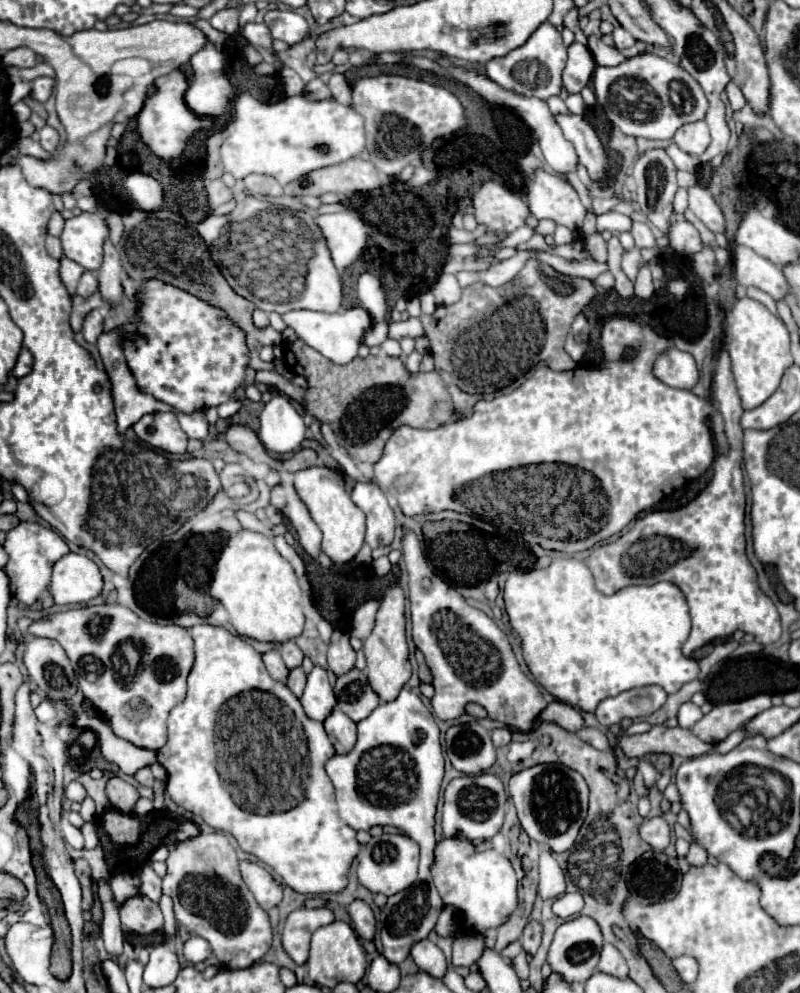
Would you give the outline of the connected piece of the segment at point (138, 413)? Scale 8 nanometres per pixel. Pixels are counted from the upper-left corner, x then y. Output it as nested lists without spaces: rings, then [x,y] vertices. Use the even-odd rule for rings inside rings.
[[[126,324],[122,328],[122,332],[106,332],[98,338],[96,342],[96,348],[100,352],[100,358],[102,358],[102,364],[106,368],[106,374],[110,378],[110,384],[112,384],[112,400],[114,400],[114,410],[116,410],[116,420],[118,420],[118,432],[124,434],[130,426],[134,426],[144,414],[150,414],[150,412],[164,412],[164,410],[172,410],[168,404],[162,404],[160,400],[154,400],[154,396],[150,394],[142,394],[138,392],[136,384],[134,384],[134,378],[132,378],[132,372],[128,370],[126,366],[126,360],[124,360],[124,352],[122,352],[122,340],[126,338],[134,338],[134,328],[136,324]]]

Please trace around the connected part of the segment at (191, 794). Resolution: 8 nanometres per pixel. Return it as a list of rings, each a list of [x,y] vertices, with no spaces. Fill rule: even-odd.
[[[210,624],[192,626],[190,634],[196,646],[196,662],[188,676],[188,694],[182,704],[170,710],[168,742],[158,750],[158,762],[168,772],[168,782],[166,782],[168,796],[178,806],[200,816],[212,828],[232,834],[244,852],[268,864],[292,890],[300,894],[342,892],[348,884],[348,872],[350,872],[352,860],[358,854],[360,844],[356,842],[356,830],[350,828],[348,824],[342,824],[334,808],[334,786],[330,784],[330,778],[326,776],[324,766],[336,752],[326,736],[324,726],[310,720],[304,714],[300,700],[290,692],[290,688],[284,682],[270,678],[262,662],[262,656],[244,638],[234,636],[228,630],[216,628]],[[220,720],[222,720],[222,728],[228,726],[226,746],[216,746],[216,740],[218,740],[216,726],[220,728]],[[298,722],[302,724],[302,730],[304,730],[302,748],[300,748],[300,724]],[[250,778],[254,780],[252,786],[248,786]],[[258,788],[260,788],[260,796],[256,796],[256,800],[260,800],[262,804],[260,808],[254,808],[256,806],[254,790]]]

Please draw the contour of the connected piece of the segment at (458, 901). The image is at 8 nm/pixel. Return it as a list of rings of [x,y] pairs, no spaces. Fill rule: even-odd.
[[[442,840],[436,844],[436,864],[432,868],[432,876],[436,882],[436,888],[444,900],[444,904],[452,904],[460,910],[460,914],[464,916],[464,924],[468,926],[468,930],[472,932],[486,932],[488,928],[498,928],[506,916],[516,908],[518,900],[516,900],[516,874],[512,864],[508,862],[508,858],[496,850],[484,850],[484,852],[474,852],[474,846],[468,840]]]

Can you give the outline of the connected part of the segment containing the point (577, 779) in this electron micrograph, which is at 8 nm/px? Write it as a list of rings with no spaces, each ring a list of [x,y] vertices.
[[[538,764],[514,774],[508,792],[518,810],[520,824],[532,840],[544,842],[552,852],[566,852],[574,846],[588,814],[588,784],[580,772],[564,764]]]

